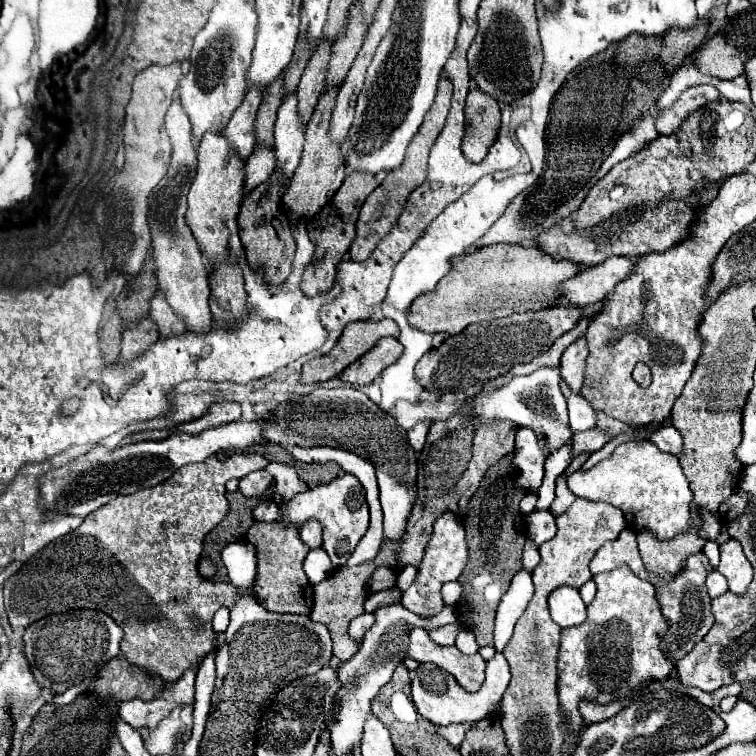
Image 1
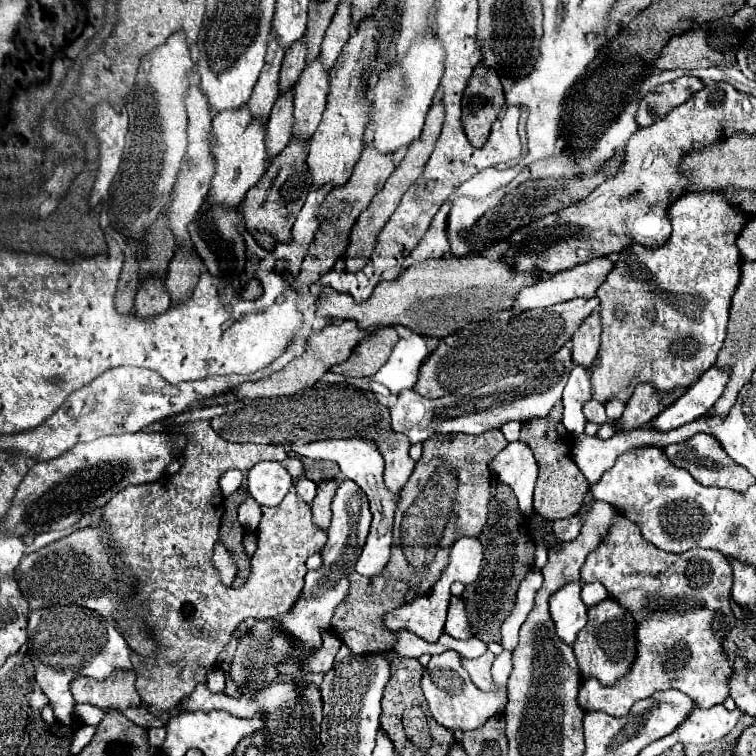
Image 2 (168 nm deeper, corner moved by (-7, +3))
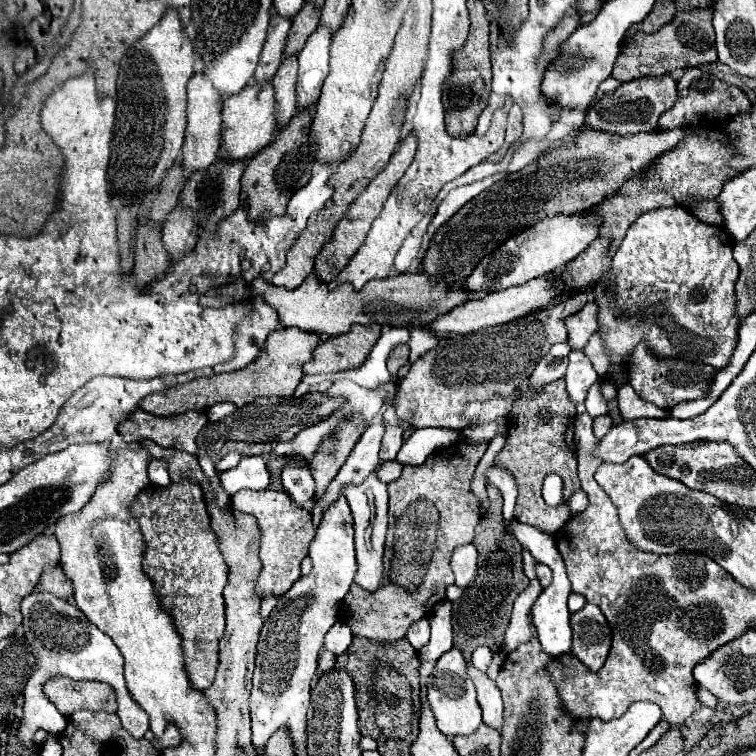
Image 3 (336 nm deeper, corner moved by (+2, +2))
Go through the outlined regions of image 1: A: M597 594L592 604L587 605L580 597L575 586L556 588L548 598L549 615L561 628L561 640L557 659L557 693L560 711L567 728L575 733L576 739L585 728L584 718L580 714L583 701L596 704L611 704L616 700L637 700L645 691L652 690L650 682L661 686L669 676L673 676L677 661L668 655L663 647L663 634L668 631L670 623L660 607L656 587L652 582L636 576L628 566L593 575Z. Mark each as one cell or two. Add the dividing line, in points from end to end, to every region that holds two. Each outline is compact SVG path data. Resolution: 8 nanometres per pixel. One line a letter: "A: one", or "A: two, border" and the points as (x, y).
A: two, border (587, 605), (586, 617), (581, 622), (577, 625), (561, 629)

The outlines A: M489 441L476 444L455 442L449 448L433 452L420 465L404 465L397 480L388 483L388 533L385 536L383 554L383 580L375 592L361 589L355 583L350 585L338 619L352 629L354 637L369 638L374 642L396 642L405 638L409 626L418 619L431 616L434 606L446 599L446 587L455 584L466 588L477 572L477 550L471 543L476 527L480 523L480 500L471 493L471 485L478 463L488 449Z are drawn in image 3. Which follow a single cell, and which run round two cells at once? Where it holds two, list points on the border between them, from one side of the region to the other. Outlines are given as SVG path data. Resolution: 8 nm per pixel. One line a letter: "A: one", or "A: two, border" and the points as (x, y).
A: two, border (470, 543), (458, 545), (451, 554), (450, 567), (455, 583)

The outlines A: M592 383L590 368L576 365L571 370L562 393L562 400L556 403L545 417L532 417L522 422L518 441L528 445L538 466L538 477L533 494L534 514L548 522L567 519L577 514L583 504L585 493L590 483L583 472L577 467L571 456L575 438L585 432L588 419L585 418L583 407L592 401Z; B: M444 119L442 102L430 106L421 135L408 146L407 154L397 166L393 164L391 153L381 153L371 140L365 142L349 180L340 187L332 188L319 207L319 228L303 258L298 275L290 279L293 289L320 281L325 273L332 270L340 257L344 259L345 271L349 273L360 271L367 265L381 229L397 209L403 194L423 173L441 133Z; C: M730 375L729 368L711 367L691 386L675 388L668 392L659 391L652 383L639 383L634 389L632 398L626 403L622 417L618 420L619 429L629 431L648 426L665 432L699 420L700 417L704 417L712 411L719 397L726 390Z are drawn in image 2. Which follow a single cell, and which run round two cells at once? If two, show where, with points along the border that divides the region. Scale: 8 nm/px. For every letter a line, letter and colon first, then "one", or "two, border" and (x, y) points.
A: two, border (562, 400), (561, 423), (571, 435), (575, 436)
B: two, border (396, 166), (373, 195), (367, 206), (354, 220), (348, 236), (348, 244), (342, 257)
C: two, border (688, 386), (673, 404), (667, 406), (648, 425)

